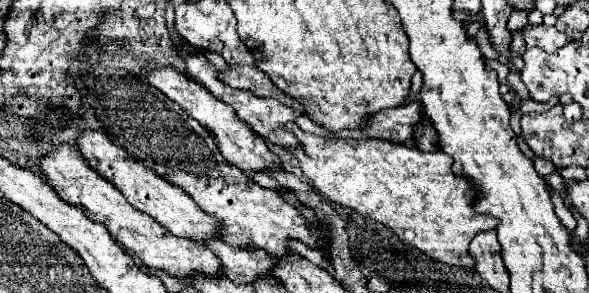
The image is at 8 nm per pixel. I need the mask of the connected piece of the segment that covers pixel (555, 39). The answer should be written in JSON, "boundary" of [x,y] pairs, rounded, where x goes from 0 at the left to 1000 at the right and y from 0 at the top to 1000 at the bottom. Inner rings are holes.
{"boundary":[[[927,85],[890,92],[890,133],[893,133],[893,160],[917,160],[930,181],[971,140],[971,126],[951,113],[944,92],[927,92]]]}

